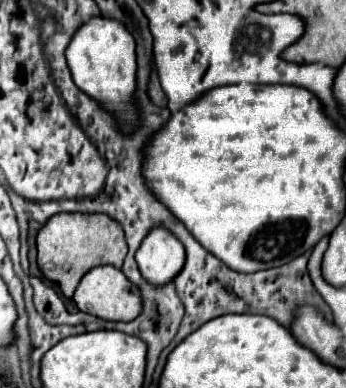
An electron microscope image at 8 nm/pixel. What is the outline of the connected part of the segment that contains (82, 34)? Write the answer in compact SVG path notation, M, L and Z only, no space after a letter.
M98 16L84 22L70 44L66 46L66 62L74 84L90 98L102 102L104 108L112 110L120 124L128 130L136 122L136 108L132 104L132 92L136 88L136 54L134 38L120 20Z

